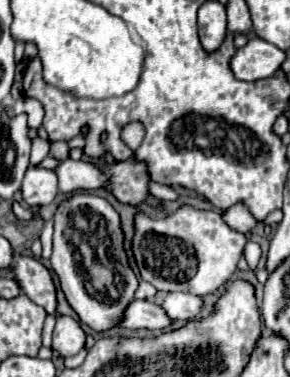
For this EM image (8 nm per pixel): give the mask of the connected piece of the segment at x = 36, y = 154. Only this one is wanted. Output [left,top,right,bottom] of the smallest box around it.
[30,137,50,167]

